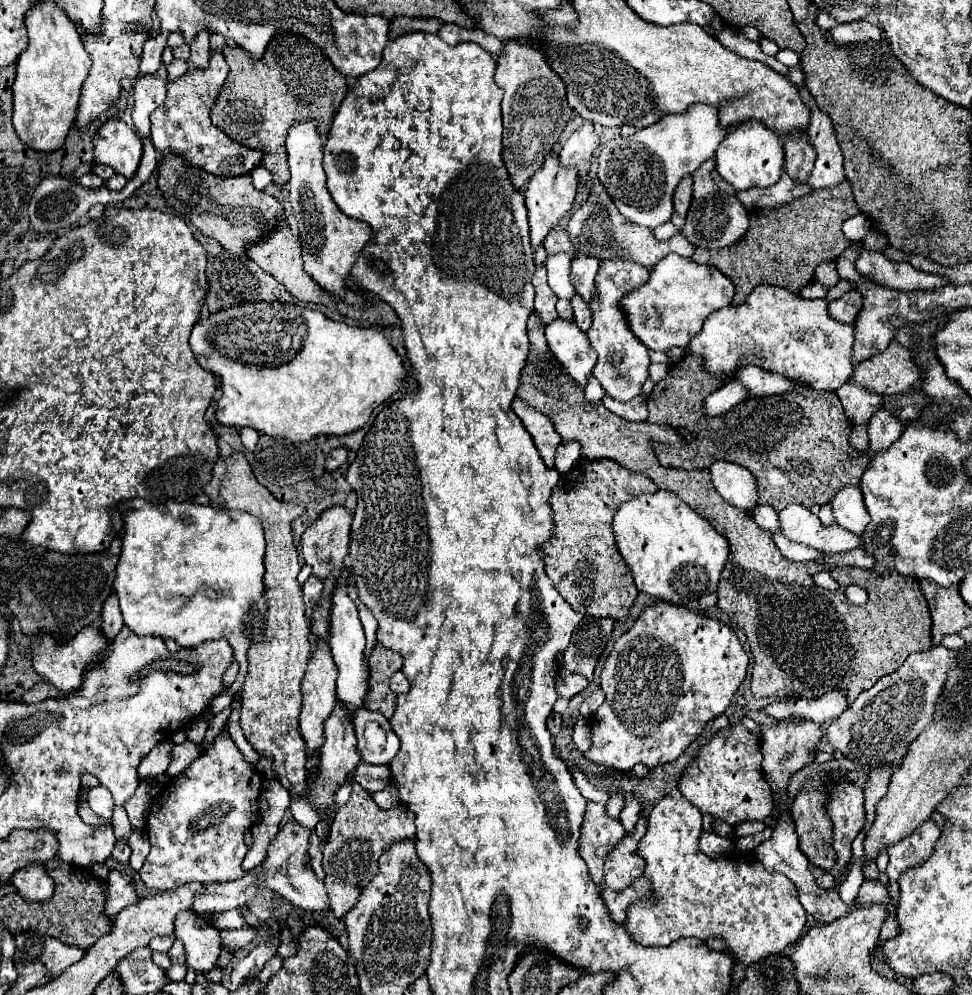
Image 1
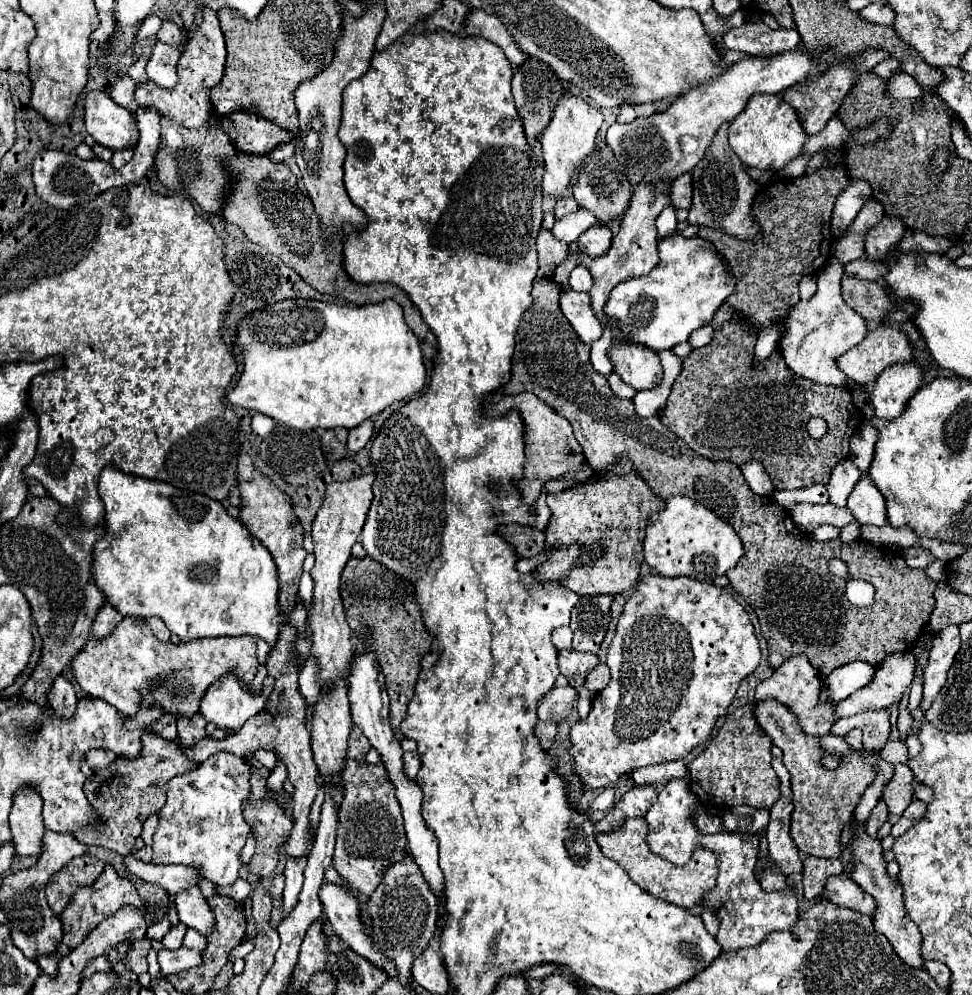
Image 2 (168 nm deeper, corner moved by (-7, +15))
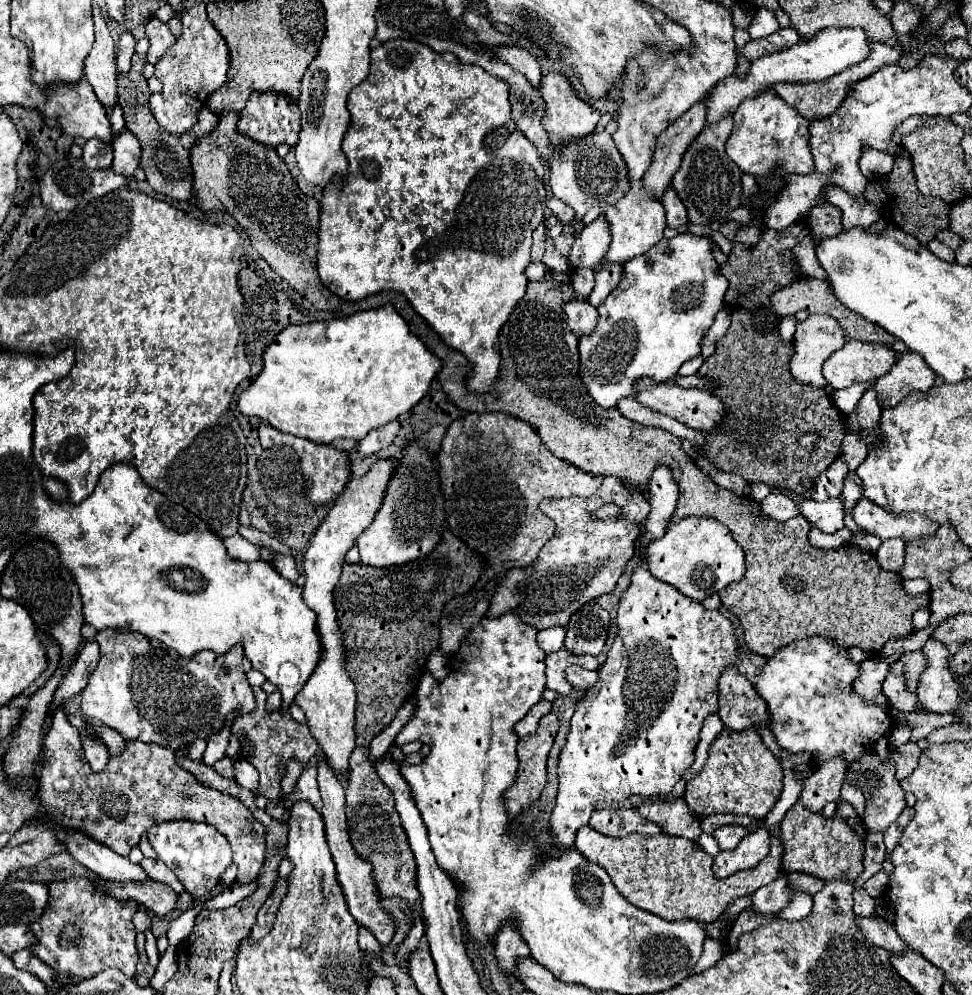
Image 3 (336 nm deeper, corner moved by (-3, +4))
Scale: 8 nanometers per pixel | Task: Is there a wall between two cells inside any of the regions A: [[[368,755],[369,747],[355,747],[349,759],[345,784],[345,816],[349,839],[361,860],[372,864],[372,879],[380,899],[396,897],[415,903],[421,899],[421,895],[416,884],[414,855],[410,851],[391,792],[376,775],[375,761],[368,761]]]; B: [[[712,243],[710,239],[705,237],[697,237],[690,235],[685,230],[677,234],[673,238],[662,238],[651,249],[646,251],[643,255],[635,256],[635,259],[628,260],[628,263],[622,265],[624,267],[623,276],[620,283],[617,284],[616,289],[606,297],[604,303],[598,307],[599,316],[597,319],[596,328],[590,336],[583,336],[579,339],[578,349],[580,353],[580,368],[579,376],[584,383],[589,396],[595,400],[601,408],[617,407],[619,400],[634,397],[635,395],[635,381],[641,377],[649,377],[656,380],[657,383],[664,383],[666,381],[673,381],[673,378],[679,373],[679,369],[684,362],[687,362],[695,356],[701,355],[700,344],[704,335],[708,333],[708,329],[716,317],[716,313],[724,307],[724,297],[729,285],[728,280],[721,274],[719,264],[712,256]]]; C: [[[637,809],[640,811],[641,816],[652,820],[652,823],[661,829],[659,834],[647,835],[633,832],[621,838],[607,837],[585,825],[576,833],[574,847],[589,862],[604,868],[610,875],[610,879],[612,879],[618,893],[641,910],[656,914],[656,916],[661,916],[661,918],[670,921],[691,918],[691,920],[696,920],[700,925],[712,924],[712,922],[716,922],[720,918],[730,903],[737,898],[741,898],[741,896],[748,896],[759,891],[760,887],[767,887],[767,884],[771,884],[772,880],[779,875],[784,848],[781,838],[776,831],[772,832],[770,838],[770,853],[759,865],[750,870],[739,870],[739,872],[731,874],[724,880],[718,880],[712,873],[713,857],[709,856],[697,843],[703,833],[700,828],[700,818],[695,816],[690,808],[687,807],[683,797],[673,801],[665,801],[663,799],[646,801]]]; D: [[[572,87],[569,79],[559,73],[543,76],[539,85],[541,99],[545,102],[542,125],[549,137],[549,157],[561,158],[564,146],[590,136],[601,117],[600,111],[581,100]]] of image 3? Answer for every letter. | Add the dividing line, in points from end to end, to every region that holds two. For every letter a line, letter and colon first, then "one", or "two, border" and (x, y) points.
A: one
B: one
C: two, border (660, 831), (678, 836), (696, 842)
D: one

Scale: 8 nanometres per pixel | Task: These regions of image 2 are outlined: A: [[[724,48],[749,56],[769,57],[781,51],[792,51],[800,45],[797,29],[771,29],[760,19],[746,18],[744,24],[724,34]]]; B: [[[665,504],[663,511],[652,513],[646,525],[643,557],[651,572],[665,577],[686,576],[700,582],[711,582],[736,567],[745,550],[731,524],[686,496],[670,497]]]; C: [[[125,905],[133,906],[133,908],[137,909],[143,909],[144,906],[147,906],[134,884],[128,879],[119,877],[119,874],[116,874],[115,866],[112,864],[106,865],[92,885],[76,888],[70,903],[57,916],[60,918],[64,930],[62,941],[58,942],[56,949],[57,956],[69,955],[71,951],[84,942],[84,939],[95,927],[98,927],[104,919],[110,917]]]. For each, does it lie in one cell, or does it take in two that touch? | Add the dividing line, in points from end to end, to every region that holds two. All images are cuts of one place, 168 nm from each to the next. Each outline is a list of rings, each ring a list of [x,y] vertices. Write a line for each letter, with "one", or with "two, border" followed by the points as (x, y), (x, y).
A: one
B: one
C: one

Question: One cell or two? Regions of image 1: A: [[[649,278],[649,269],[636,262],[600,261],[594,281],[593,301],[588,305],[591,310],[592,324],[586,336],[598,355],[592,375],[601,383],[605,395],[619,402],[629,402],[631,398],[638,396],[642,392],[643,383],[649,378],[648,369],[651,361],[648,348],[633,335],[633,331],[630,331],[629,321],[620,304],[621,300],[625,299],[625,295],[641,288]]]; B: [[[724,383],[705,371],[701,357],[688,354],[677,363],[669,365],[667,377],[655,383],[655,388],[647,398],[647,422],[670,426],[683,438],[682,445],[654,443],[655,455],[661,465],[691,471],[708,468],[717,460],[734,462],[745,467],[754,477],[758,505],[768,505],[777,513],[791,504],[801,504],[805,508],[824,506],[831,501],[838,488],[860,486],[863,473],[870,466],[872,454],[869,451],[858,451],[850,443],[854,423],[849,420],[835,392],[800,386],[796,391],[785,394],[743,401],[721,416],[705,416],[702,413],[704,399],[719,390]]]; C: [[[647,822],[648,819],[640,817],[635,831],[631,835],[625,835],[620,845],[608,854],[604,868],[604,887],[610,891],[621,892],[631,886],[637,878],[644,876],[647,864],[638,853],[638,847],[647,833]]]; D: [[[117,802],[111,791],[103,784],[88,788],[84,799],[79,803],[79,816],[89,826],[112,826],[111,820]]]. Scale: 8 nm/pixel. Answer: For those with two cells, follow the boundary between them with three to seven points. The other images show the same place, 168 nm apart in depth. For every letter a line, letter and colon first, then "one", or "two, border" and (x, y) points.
A: one
B: one
C: one
D: two, border (84, 799), (95, 813), (103, 818), (110, 818)

